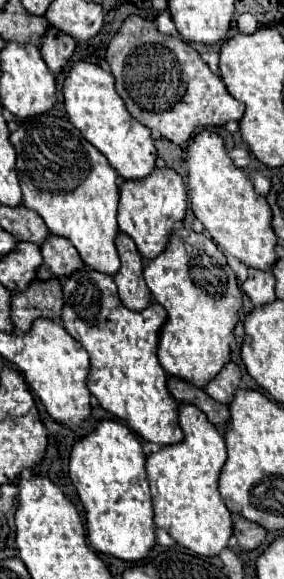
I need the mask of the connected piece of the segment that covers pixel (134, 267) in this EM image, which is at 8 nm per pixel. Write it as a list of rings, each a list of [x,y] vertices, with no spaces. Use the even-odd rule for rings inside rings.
[[[125,233],[117,235],[115,245],[121,259],[119,271],[113,275],[119,287],[119,297],[125,307],[139,311],[151,301],[151,293],[143,281],[143,257],[139,255],[133,239]]]

